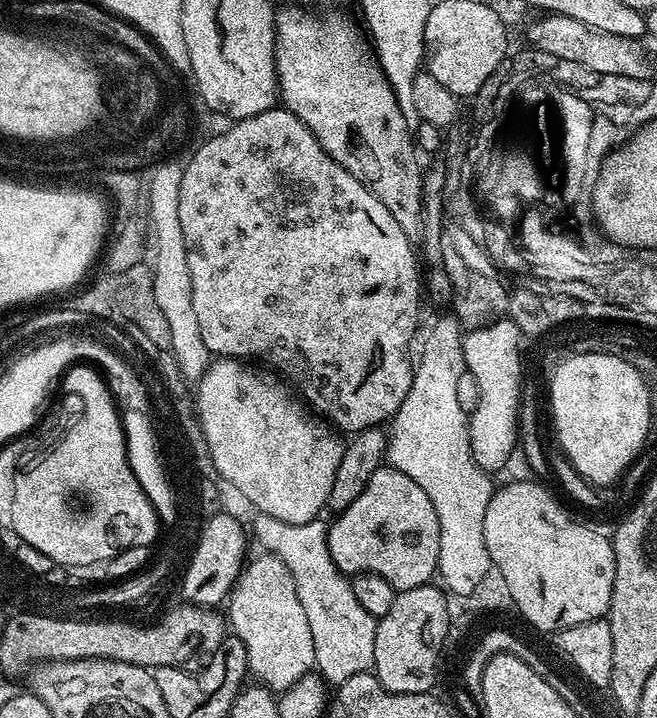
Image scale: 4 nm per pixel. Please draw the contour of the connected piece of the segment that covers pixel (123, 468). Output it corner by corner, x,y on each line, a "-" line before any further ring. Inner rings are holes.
83,375
85,401
88,403
83,414
76,417
73,430
67,433
58,444
54,455
32,476
24,476
20,480
20,488
16,488
16,534
24,543
48,555
56,566
68,569
72,564
89,564
104,556
112,556
116,548
124,548
129,542
142,543
143,540
154,540
157,535
158,517
152,508
134,470
128,461
125,444
122,416
117,410
107,383
102,382
99,375

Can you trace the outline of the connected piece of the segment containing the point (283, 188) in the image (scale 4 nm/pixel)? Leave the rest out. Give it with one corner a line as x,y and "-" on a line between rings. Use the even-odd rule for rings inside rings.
277,106
266,110
262,114
254,114
245,120
237,120
229,123
227,126
229,128
226,129
225,132
220,132
217,136
210,137
189,160
186,160
184,173
182,174
182,194
178,202
178,214
174,217
175,223
180,225
182,234
184,235
186,262
190,266
190,290
194,294
194,310
198,317
198,327
202,330
202,342
206,342
209,353
216,358
252,358
248,356
257,356
258,359
265,360
268,364
273,364
273,366
268,366
275,369
277,373
285,372
285,374
280,374
287,377
294,385
294,388
294,383
296,383
297,389
295,388
295,391
299,393
317,413
325,412
325,414
320,414
327,417
337,429
345,428
348,434
358,433
363,430
363,428
375,428
383,425
385,422
391,421
396,411
402,406
402,402
406,402
406,394
410,394
410,386
412,385
414,360
413,357
408,357
408,351
412,348
412,339
415,338
416,327
420,324
420,292
422,296
422,268
418,263
417,249
406,238
406,233
402,230
402,226
398,226
398,221
395,220
394,214
390,214
390,210
386,210
386,206
382,206
382,202
379,198
377,198
363,182
358,178
354,178
354,174
350,174
350,170
346,170
341,164
336,162
334,158
326,152
324,147
320,145
318,138
304,125
302,118
298,118
293,112
289,112
287,108

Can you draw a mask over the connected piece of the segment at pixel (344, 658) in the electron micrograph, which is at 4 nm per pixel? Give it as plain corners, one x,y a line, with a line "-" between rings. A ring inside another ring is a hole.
257,513
254,518
252,528
250,524
251,533
253,530
265,553
276,555
286,563
291,577
294,578
298,600
302,603
306,620
310,625
310,634
313,635
315,662
319,675
329,685
339,686
354,674
371,671
373,669
377,617
370,615
368,610
359,605
351,581
334,566
333,559
329,554
327,523
323,519
317,518
311,520
310,523
290,524
264,513

